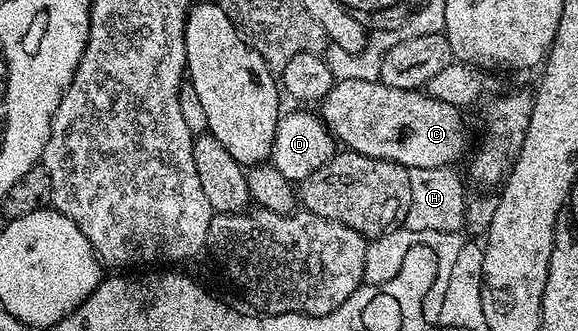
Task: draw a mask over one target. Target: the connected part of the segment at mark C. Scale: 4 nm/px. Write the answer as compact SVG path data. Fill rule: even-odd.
M340 80L335 82L333 89L323 97L320 104L320 118L323 123L326 124L327 129L335 140L343 148L355 151L361 155L367 155L368 157L376 157L377 159L383 159L384 161L392 161L393 163L399 163L401 167L411 169L436 169L437 167L450 167L454 165L458 158L462 154L465 156L466 151L466 123L462 120L463 112L457 107L452 105L444 105L444 101L436 101L436 97L427 95L425 90L419 89L417 91L409 91L408 89L392 89L386 83L379 80Z

